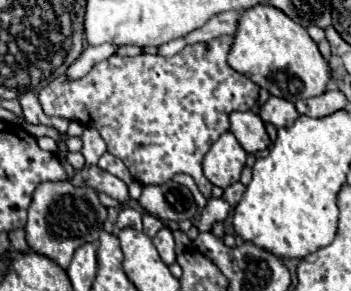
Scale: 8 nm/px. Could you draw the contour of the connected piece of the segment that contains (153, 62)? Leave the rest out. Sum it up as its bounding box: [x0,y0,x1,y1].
[38,36,260,200]

